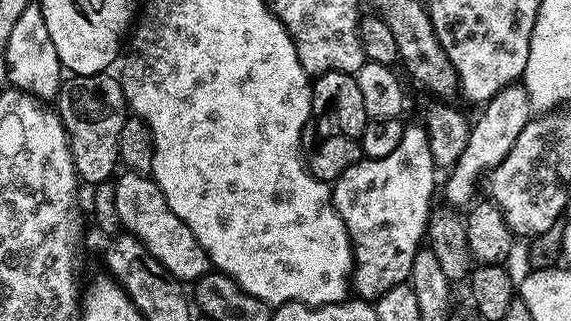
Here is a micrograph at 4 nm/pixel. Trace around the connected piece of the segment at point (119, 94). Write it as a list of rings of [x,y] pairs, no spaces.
[[[111,73],[71,75],[64,78],[59,88],[58,103],[57,114],[71,146],[76,175],[89,185],[110,180],[116,174],[115,167],[120,166],[117,137],[121,137],[121,125],[129,118],[127,98],[118,78]]]

